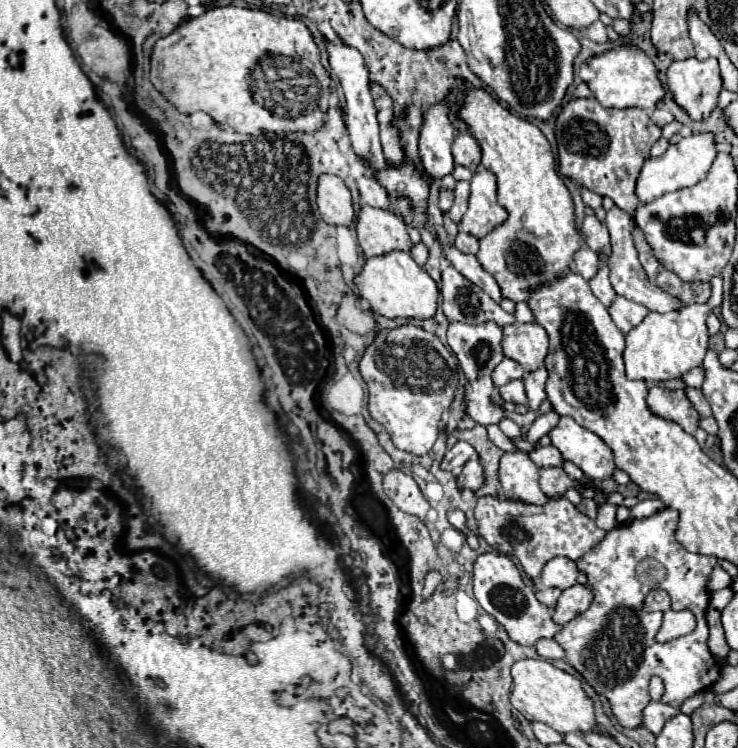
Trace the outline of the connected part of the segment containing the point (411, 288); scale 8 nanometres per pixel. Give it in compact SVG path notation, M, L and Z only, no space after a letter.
M394 250L382 256L366 258L360 274L354 276L354 284L360 290L360 298L370 304L374 314L386 318L432 318L436 314L438 286L408 252Z

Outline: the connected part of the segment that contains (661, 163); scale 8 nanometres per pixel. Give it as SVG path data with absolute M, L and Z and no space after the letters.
M688 134L678 144L670 144L662 156L648 158L636 180L636 196L640 204L648 204L660 198L662 194L668 194L686 186L694 186L696 182L704 180L714 156L716 156L714 134Z

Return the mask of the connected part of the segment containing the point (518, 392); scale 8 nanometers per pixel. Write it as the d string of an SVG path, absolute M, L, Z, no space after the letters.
M512 380L512 382L504 384L504 386L500 386L498 392L500 392L500 396L502 396L506 402L512 402L512 404L526 404L526 402L528 402L522 380Z

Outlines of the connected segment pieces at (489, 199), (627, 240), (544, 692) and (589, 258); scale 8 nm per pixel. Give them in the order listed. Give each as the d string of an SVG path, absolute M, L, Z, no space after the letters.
M480 168L470 180L470 202L460 228L478 240L490 234L508 218L508 212L496 202L496 176Z
M614 206L612 210L608 210L606 214L606 226L608 226L608 232L610 232L610 246L612 246L612 252L610 252L610 258L608 258L608 264L610 264L610 282L612 282L612 288L616 290L616 294L620 296L626 296L628 300L634 300L638 304L644 304L648 310L652 312L670 312L670 310L676 310L682 306L682 302L674 296L670 296L668 292L656 288L654 284L648 282L648 276L638 260L638 250L634 246L634 240L632 240L632 230L634 230L634 220L628 212L620 210L618 206Z
M518 660L512 666L510 704L530 722L544 722L556 732L590 732L596 726L592 700L582 690L580 682L554 668L546 660Z
M582 244L582 248L574 254L574 266L576 266L578 274L584 280L590 280L598 272L598 256L596 256L596 252L590 250L586 244Z

